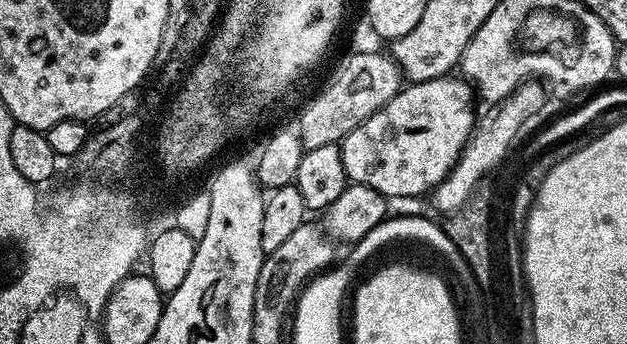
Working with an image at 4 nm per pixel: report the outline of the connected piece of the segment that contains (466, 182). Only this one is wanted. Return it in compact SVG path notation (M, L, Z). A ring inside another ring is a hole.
M537 79L525 81L522 85L511 91L504 100L491 104L486 114L479 116L474 122L474 129L470 138L466 140L466 146L462 148L462 154L458 156L458 162L452 167L452 171L432 191L434 205L442 212L442 215L451 215L463 208L469 199L475 196L478 184L513 151L514 148L537 133L547 120L546 116L546 92L547 86Z

